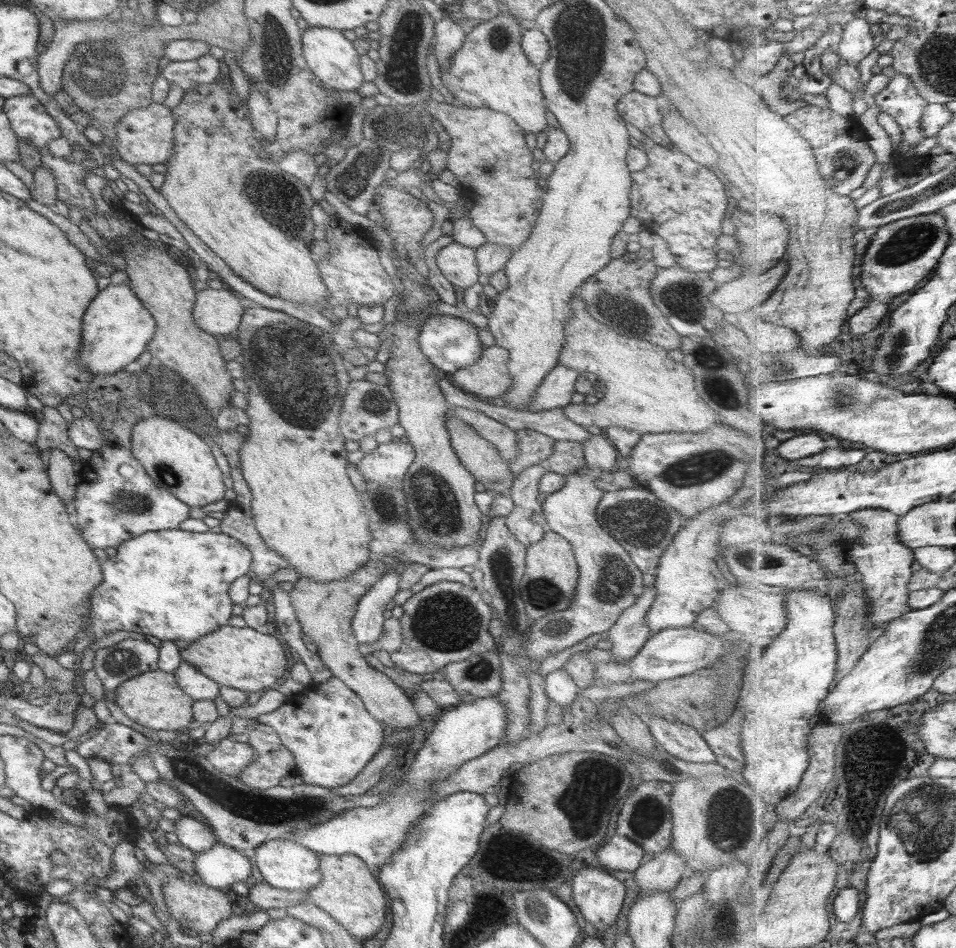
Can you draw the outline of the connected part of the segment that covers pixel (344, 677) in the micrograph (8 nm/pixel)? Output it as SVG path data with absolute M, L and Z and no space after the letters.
M373 556L346 578L331 582L313 582L308 578L298 578L288 592L289 602L301 632L315 644L316 655L322 661L322 665L359 697L365 710L375 720L396 731L418 724L420 715L412 703L410 694L405 693L405 690L395 685L389 677L373 669L365 661L363 657L365 649L355 640L350 623L360 596L383 574L385 569L389 567L399 569L403 563L405 562L400 562L398 558L392 556Z

